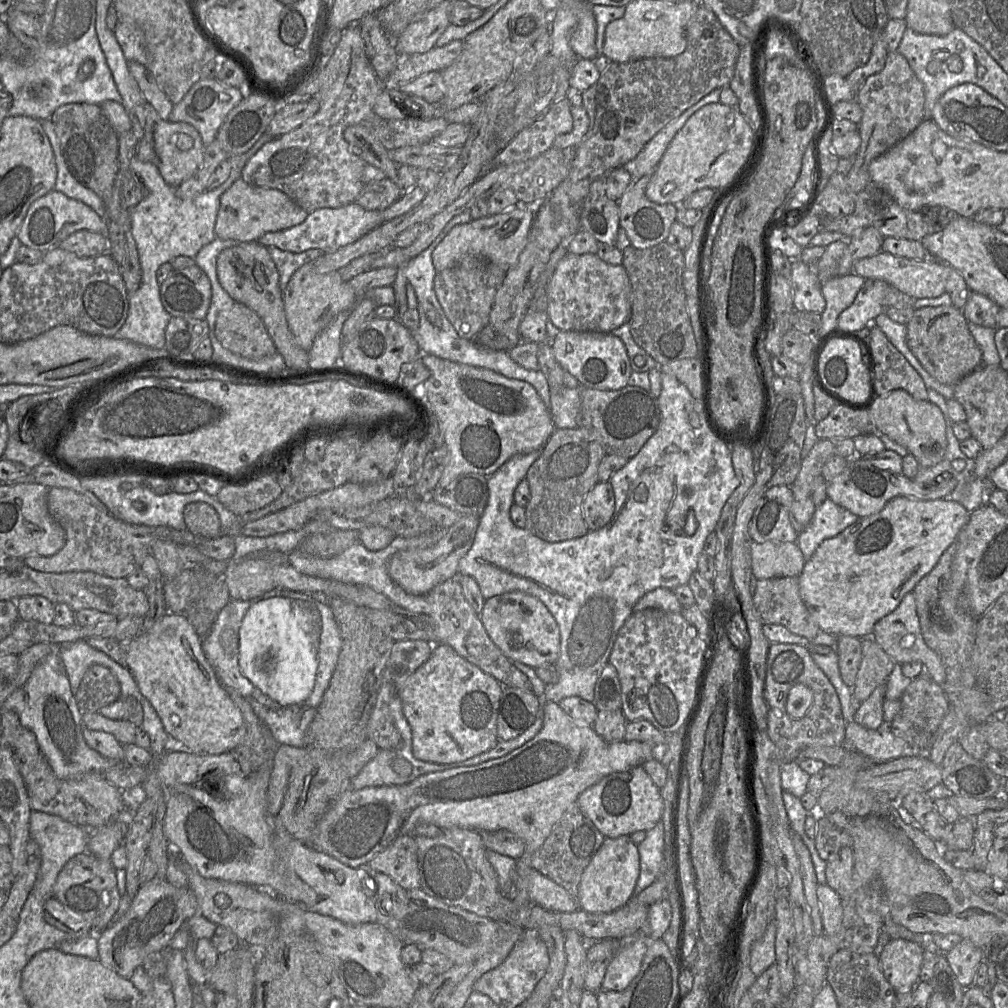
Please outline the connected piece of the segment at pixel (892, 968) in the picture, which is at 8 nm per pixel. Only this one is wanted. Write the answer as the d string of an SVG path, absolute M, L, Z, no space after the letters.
M891 939L881 950L882 972L894 990L913 991L919 982L925 947L905 939Z

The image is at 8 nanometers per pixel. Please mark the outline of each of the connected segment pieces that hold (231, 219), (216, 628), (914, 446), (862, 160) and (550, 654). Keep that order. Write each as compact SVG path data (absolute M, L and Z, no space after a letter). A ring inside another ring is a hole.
M237 179L220 197L215 222L215 234L223 240L257 241L268 232L291 228L303 223L309 213L284 192L267 187L253 186Z
M231 599L218 614L211 631L202 638L203 652L219 681L226 689L231 689L236 693L238 693L237 689L243 688L238 684L238 681L241 681L241 671L239 668L239 629L249 607L256 601L257 599L250 601Z
M903 389L879 396L869 410L875 427L913 455L920 467L933 467L940 463L947 450L946 424L938 406L914 399Z
M897 50L888 53L880 72L866 79L856 94L856 100L862 109L857 129L861 145L853 157L840 158L836 170L846 173L847 183L854 193L862 191L870 183L870 163L907 137L925 119L925 92L923 83Z
M511 591L485 600L479 618L492 642L511 662L536 668L555 664L560 654L560 631L547 607L534 596Z

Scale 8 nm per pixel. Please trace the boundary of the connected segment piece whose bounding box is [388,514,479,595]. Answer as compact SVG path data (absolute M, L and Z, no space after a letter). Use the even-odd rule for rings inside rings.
M462 514L434 545L395 553L388 562L388 573L391 579L409 594L426 595L440 583L457 578L459 560L470 550L478 524L479 517Z

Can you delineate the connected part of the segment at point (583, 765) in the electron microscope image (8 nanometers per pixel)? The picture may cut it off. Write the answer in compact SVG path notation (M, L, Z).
M543 701L541 711L543 713L543 725L537 735L505 756L495 758L474 766L453 768L442 772L421 775L420 777L405 785L366 787L359 790L354 790L352 788L347 789L331 804L331 806L321 817L308 844L313 849L325 853L349 867L358 868L365 864L370 866L370 861L378 853L389 847L396 838L403 835L412 835L414 829L422 824L432 824L440 829L452 827L472 829L482 833L492 833L499 830L506 830L515 834L525 843L524 856L522 856L519 860L529 860L530 867L530 856L532 856L534 852L536 852L542 846L544 841L552 832L556 823L561 819L566 810L577 801L581 793L611 773L630 770L637 766L643 766L643 764L648 760L658 757L659 751L662 748L654 747L647 742L641 741L623 740L619 742L607 742L595 732L592 725L587 724L586 722L576 721L567 715L558 705L558 703L555 702Z

